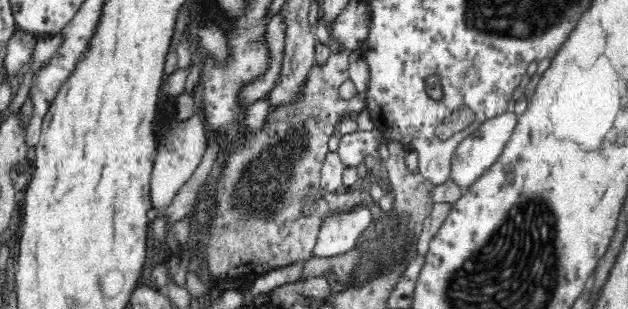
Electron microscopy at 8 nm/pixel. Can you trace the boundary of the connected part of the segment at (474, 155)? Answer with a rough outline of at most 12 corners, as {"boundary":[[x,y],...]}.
{"boundary":[[517,115],[485,120],[457,148],[451,180],[463,190],[500,158]]}

